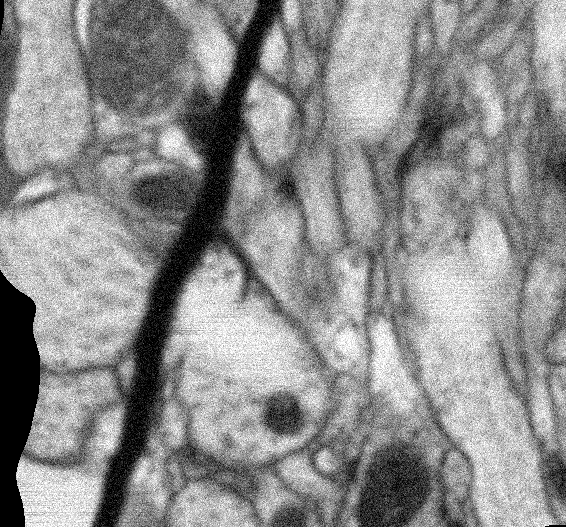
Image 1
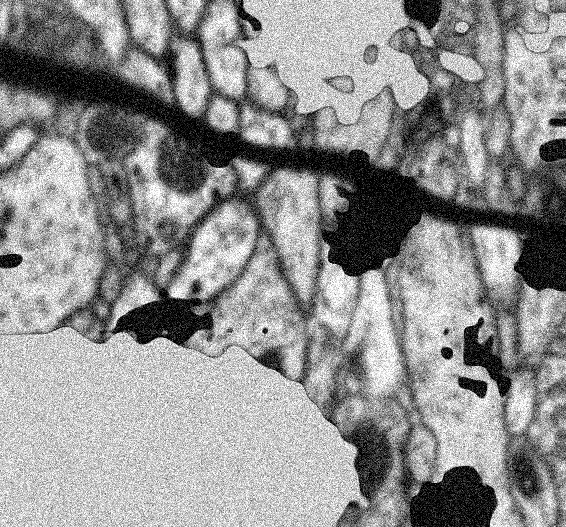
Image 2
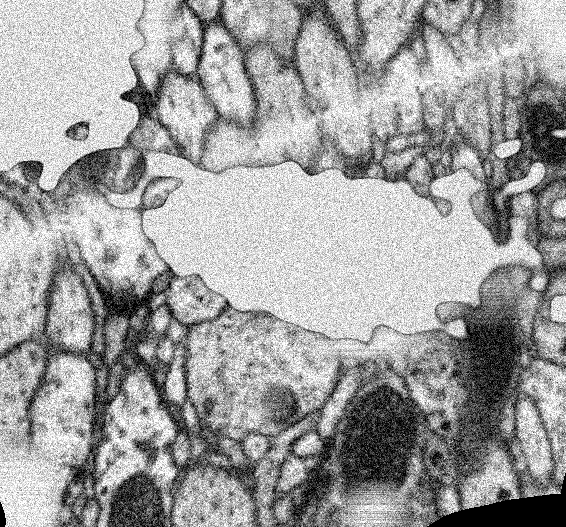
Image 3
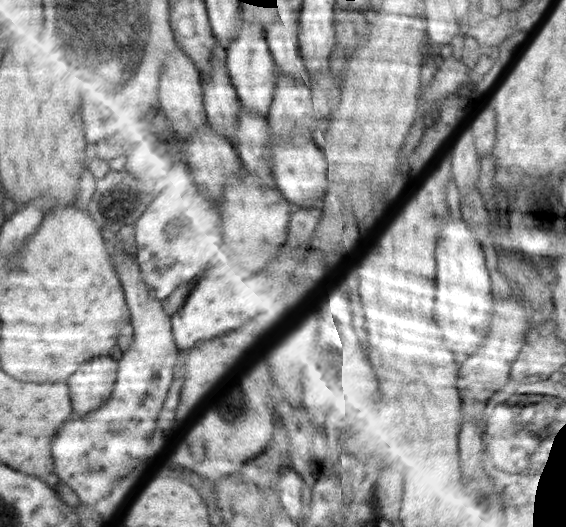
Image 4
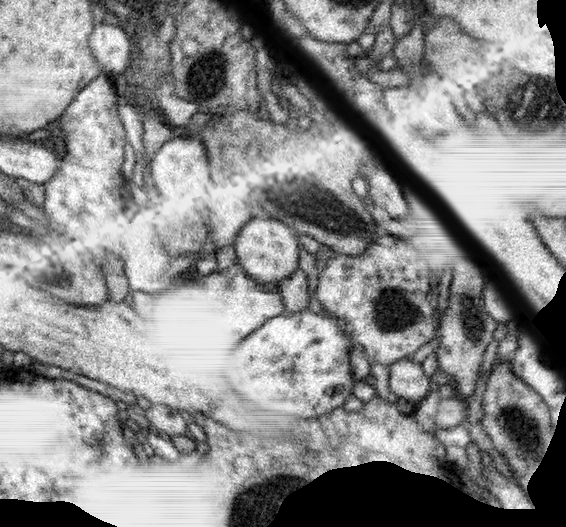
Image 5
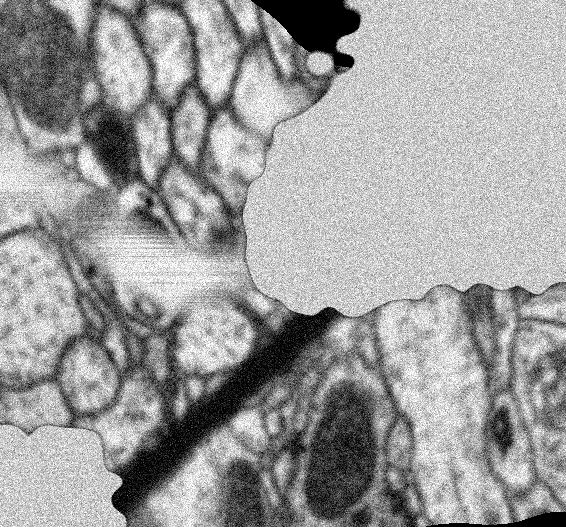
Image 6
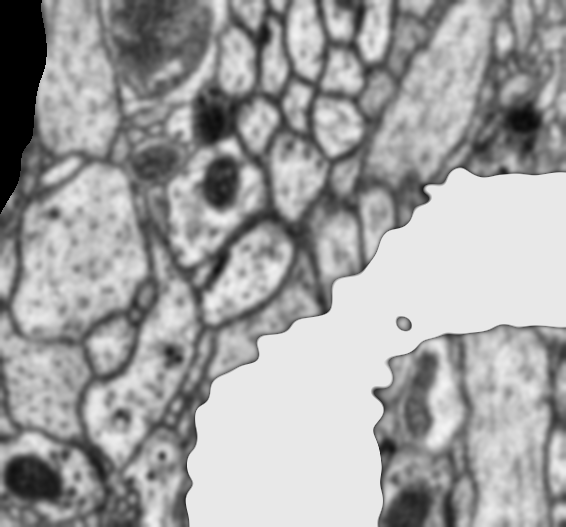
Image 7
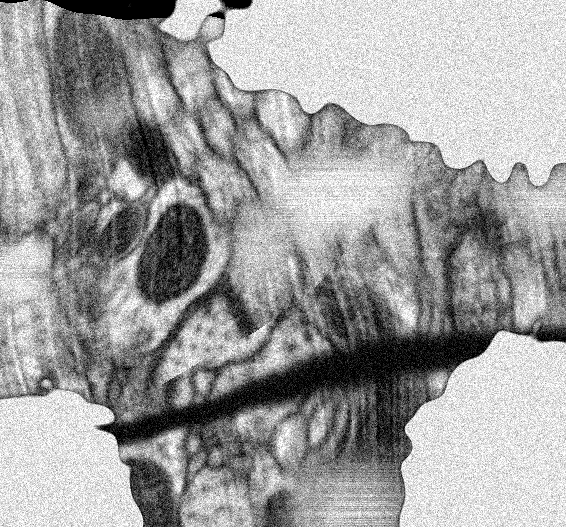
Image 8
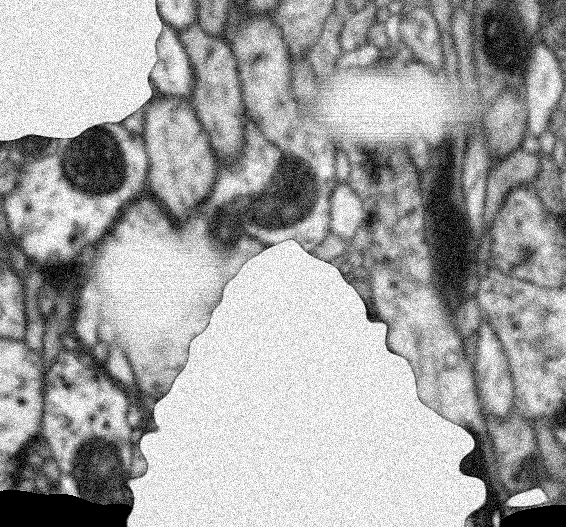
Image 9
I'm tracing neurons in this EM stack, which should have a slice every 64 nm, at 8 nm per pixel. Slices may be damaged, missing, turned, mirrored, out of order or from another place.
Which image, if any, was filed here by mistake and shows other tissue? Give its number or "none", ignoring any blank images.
5

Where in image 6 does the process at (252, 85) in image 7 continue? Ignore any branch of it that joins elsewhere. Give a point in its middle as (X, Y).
(126, 70)

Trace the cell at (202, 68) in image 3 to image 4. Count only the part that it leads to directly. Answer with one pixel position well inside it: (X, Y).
(302, 170)

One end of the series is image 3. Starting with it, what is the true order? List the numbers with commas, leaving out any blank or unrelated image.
3, 9, 8, 6, 1, 2, 7, 4

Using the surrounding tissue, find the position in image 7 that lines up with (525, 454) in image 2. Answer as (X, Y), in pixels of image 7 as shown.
(564, 506)

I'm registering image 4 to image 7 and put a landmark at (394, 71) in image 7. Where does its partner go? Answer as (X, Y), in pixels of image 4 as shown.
(334, 61)

